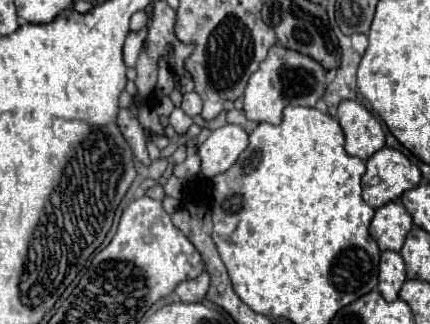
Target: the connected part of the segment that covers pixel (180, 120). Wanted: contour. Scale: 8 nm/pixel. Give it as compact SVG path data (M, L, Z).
M174 108L174 112L170 114L170 126L176 130L176 134L184 134L190 124L192 124L192 118L184 114L180 108Z

